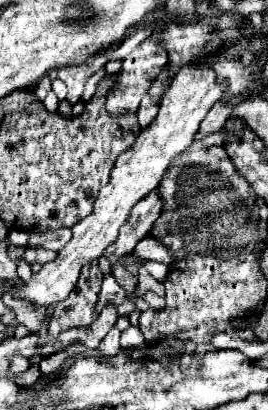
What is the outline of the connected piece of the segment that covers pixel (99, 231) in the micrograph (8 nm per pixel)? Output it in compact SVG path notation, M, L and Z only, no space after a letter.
M200 61L198 65L184 65L174 75L174 81L170 81L168 91L162 97L156 119L144 129L140 129L134 145L126 149L126 153L122 153L122 157L118 157L118 161L114 163L110 183L100 189L94 203L94 211L72 227L72 239L66 247L58 251L58 257L32 275L32 281L26 283L26 287L20 291L22 299L28 299L36 305L50 305L70 295L70 291L76 287L82 265L92 259L98 259L104 249L116 241L118 229L126 223L132 207L158 187L172 159L186 151L190 143L194 143L200 121L206 117L208 109L222 99L222 89L226 89L226 85L218 81L212 65L204 61Z

